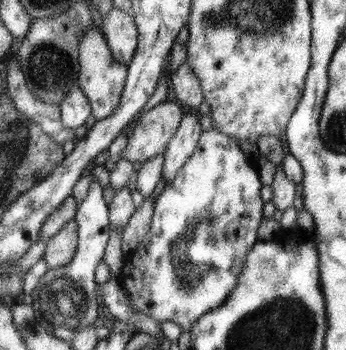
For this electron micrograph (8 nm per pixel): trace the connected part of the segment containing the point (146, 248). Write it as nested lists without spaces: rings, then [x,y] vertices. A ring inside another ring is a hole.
[[[218,130],[203,131],[196,152],[176,178],[167,182],[155,201],[149,233],[124,258],[119,278],[133,310],[157,322],[171,321],[183,331],[189,331],[197,320],[221,308],[227,302],[229,292],[237,288],[248,252],[259,241],[257,229],[263,220],[263,200],[259,196],[259,188],[261,180],[257,169],[237,141]]]

